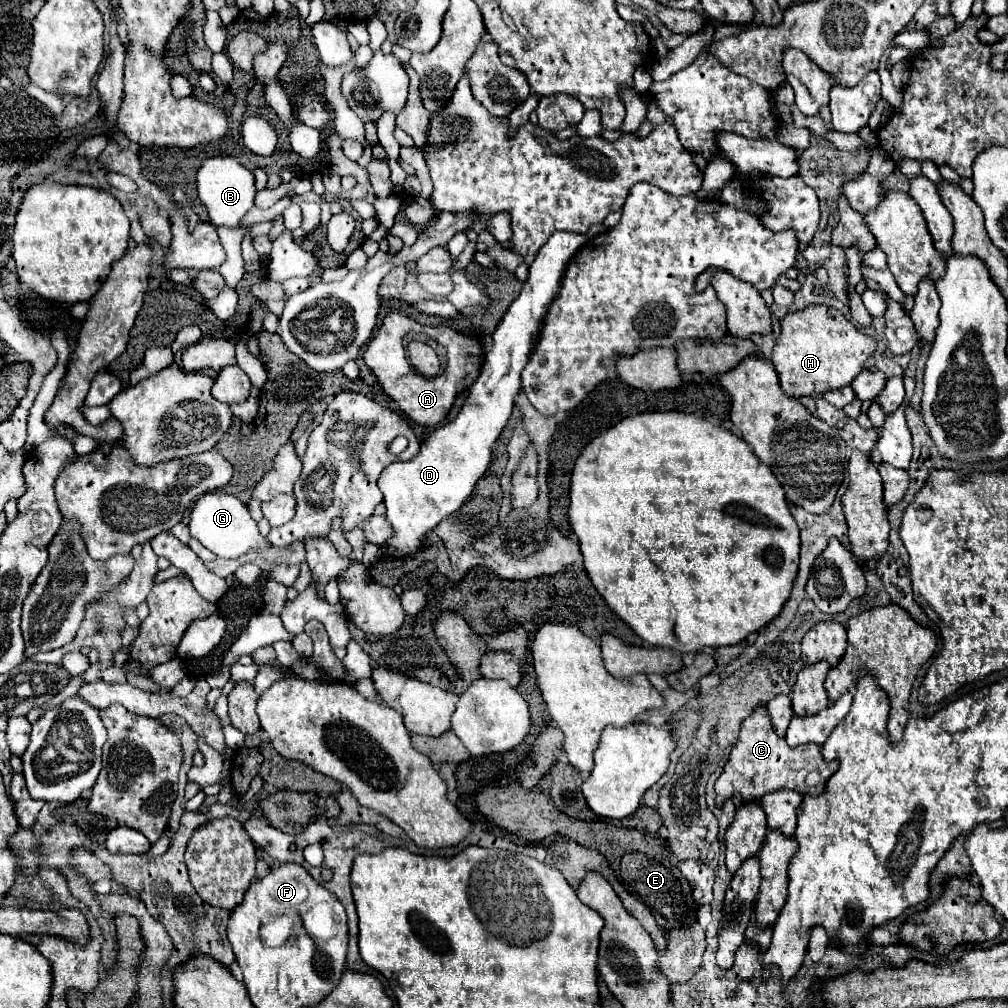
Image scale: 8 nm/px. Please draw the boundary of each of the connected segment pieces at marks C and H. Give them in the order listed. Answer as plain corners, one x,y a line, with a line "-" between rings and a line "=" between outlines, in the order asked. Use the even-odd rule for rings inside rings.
758,707
758,711
742,723
740,737
732,749
730,761
726,763
724,773
716,781
716,793
718,793
716,805
722,807
728,799
734,799
734,795
740,795
742,803
750,803
780,789
792,789
798,791
800,795
820,795
826,787
826,781
832,777
832,773
836,773
836,769
838,763
826,763
822,759
820,747
814,743
790,749
786,741
774,733
766,707
-
810,771
818,771
822,777
816,789
808,789
804,783
=
816,303
782,319
782,335
772,351
772,363
786,395
816,397
828,389
848,387
874,351
876,341
870,335
862,333
838,309

